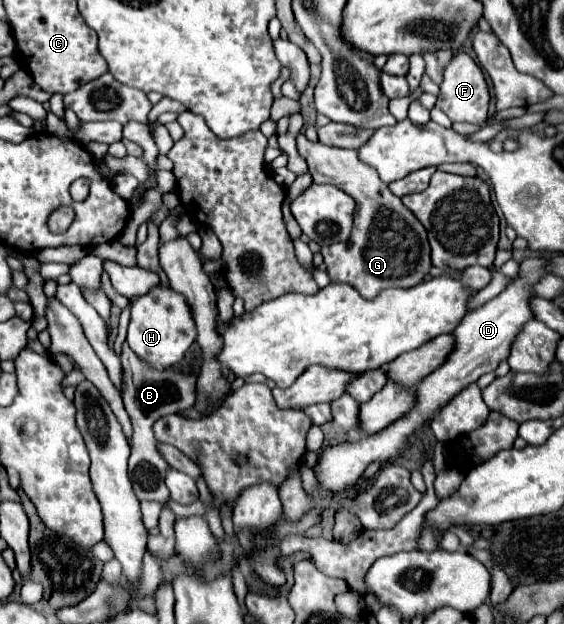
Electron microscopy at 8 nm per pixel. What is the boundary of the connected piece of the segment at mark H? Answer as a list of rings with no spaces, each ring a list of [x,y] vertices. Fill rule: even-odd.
[[[155,285],[149,293],[133,299],[127,343],[137,353],[139,359],[151,363],[153,367],[163,367],[163,369],[173,367],[185,357],[195,337],[197,329],[195,329],[195,319],[191,315],[191,307],[187,299],[181,293],[171,291],[169,285],[167,287]]]

